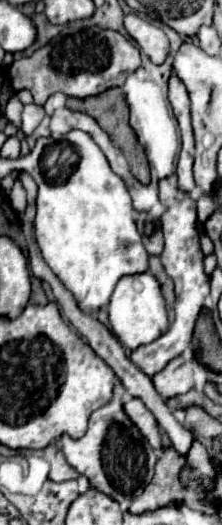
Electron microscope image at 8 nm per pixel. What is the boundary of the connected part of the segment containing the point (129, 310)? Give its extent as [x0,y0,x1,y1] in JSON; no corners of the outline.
[108,273,168,351]

